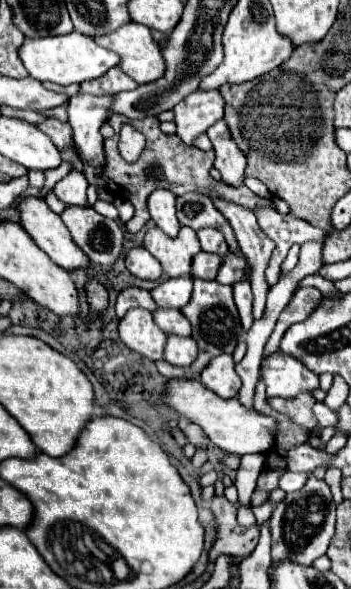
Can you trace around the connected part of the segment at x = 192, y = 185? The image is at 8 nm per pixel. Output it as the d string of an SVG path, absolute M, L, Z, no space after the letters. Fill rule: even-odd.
M112 115L112 119L108 119L108 123L114 127L116 135L112 139L104 141L104 171L102 171L102 179L106 183L106 189L120 199L128 199L134 205L134 217L126 223L126 231L128 233L136 233L140 231L146 221L150 219L148 209L146 209L146 195L150 195L150 191L154 189L170 189L174 195L184 195L188 191L196 191L196 193L204 193L208 195L208 187L216 187L216 191L220 191L220 195L224 195L224 199L232 199L234 203L240 203L248 209L254 209L256 205L272 205L270 199L260 199L258 195L252 195L252 191L248 191L246 187L228 187L226 183L218 183L212 179L210 169L214 165L214 151L200 151L198 147L184 147L184 143L180 143L180 139L164 135L160 131L160 121L156 117L144 117L144 119L128 119L126 115ZM122 123L128 123L132 127L136 127L138 131L144 133L146 137L146 147L142 151L142 155L138 157L138 161L134 163L126 163L120 153L118 153L118 131L122 127Z

